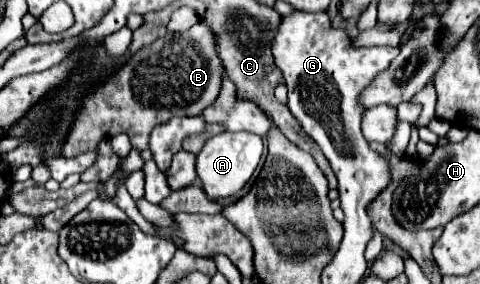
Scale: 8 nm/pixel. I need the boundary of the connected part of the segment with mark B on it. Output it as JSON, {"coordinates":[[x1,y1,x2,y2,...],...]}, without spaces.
{"coordinates":[[196,23,184,33,168,33,152,45,140,49,130,61,92,95,84,97,84,107,74,119,70,135,62,147,64,157,94,151,102,139,126,133,136,149,148,149,150,133,156,125,172,117,200,115,220,93,222,61,214,49,216,37,204,23]]}

